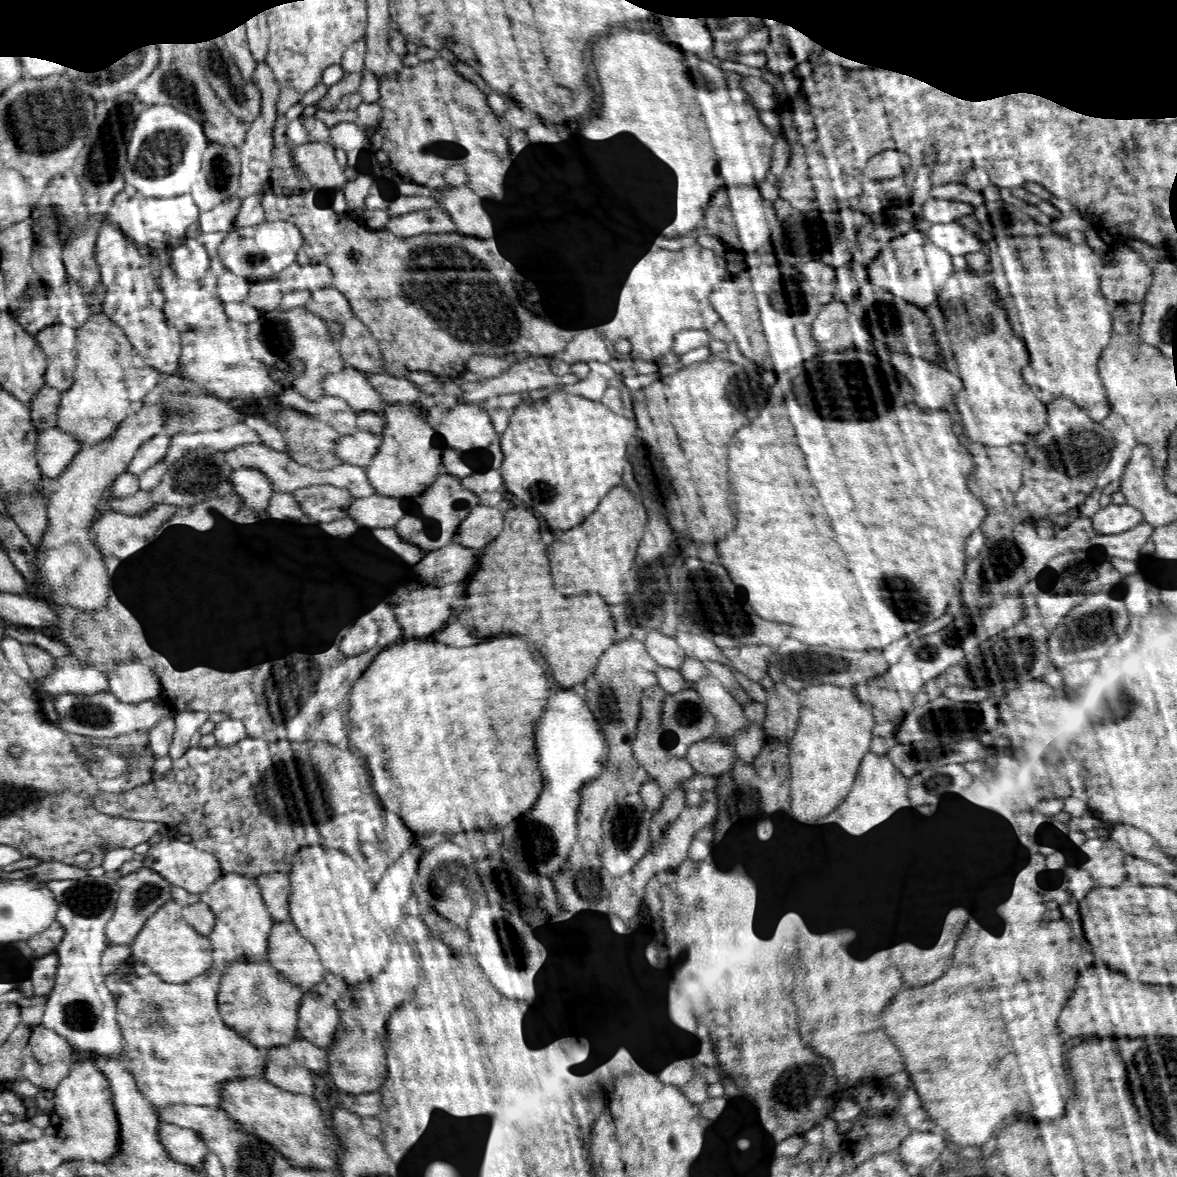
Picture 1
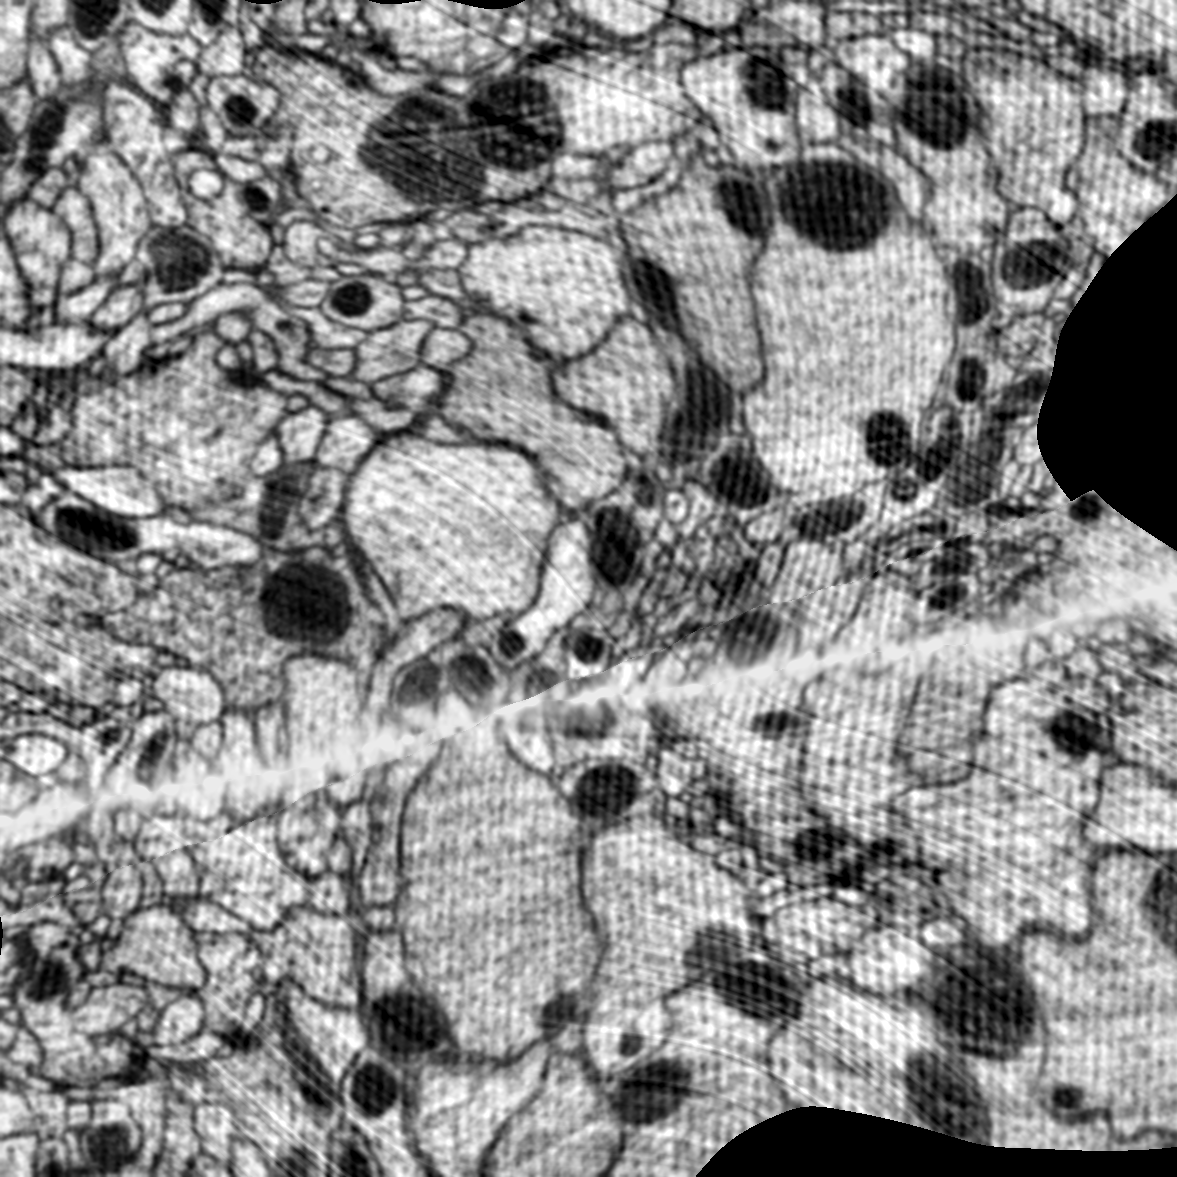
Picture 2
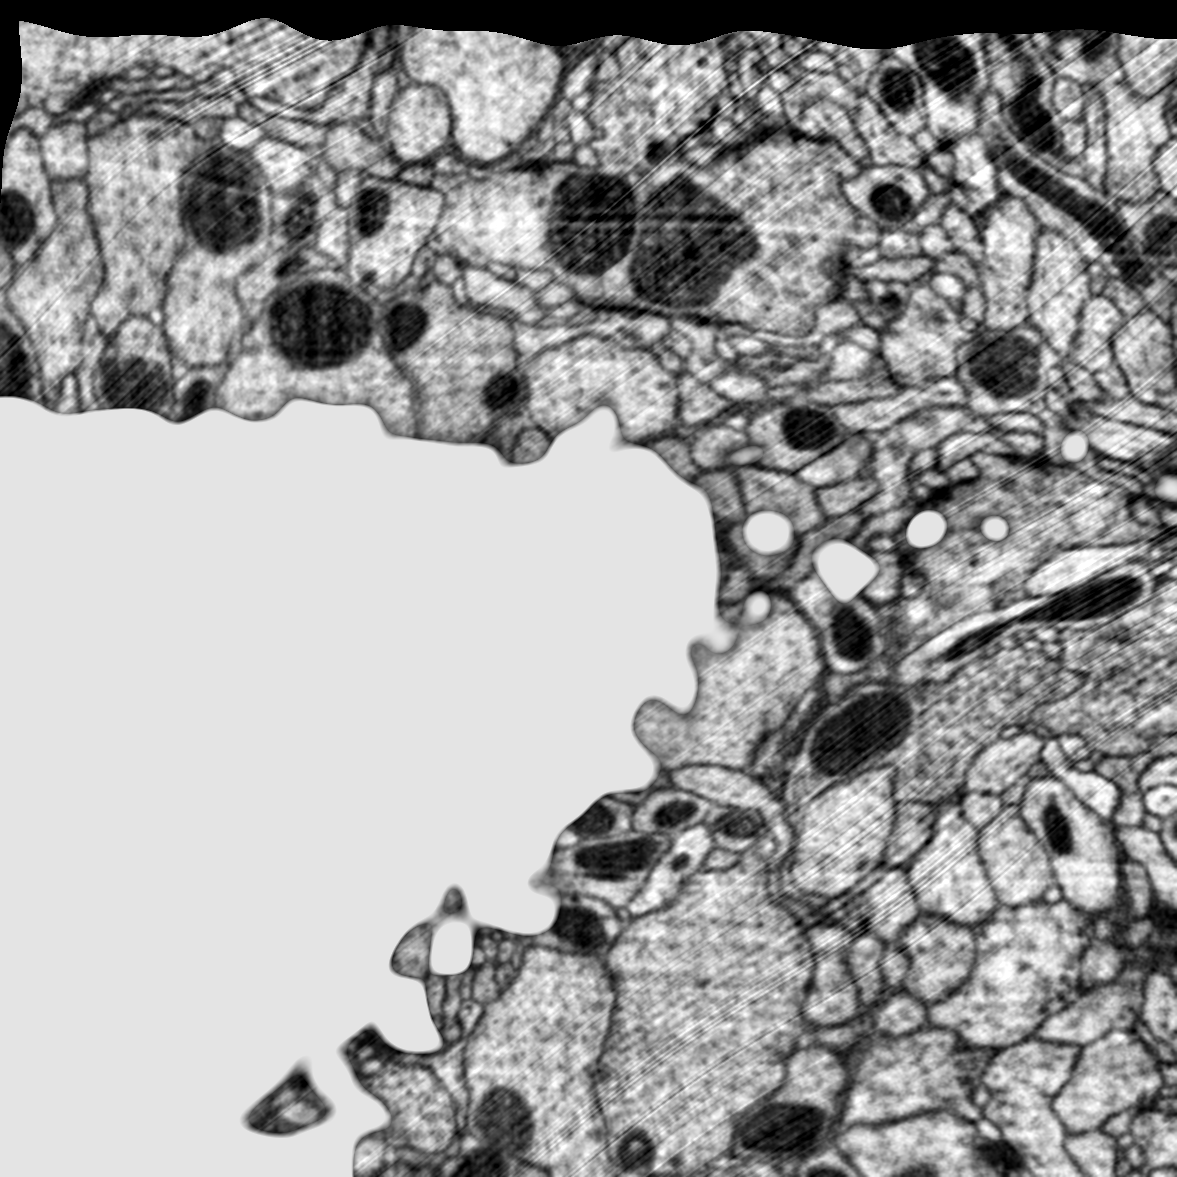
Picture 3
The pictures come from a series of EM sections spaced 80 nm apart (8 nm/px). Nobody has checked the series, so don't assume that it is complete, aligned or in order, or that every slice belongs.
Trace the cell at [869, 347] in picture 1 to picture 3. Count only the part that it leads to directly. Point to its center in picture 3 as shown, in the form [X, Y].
[332, 238]

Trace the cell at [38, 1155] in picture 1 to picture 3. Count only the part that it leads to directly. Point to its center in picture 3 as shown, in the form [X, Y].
[1121, 1072]

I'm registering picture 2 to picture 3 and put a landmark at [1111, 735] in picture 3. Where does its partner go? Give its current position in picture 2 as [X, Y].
[87, 687]

